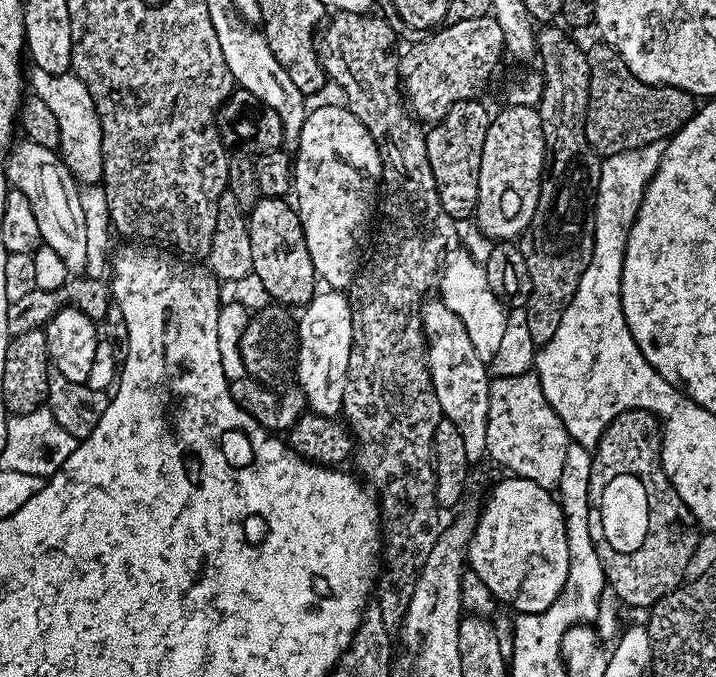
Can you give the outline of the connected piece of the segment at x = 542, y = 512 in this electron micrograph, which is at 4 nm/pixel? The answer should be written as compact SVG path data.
M509 475L492 488L484 509L479 509L476 529L468 543L467 567L492 591L501 605L509 604L513 613L544 612L568 587L568 575L572 565L572 548L568 544L568 527L564 510L551 491L538 486L537 482Z

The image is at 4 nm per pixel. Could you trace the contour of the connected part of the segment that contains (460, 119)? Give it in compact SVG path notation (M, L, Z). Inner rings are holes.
M479 99L463 100L450 106L447 114L441 120L435 121L427 129L424 137L426 154L430 170L434 174L438 198L442 202L442 210L446 210L446 214L450 214L454 218L471 217L476 211L482 146L468 144L468 124L470 124L468 120L474 116L474 106L479 106L480 103Z

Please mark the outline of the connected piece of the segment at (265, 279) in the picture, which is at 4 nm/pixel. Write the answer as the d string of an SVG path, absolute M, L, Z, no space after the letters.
M266 196L250 209L247 217L252 276L260 279L261 286L272 295L271 299L281 306L309 304L318 291L318 277L304 241L297 209L287 199Z

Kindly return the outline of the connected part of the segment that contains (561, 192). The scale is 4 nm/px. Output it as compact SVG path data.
M544 26L536 33L538 61L544 67L538 109L541 116L542 134L545 138L543 180L537 209L529 223L526 235L519 241L522 258L526 258L526 270L530 270L530 298L526 305L527 329L536 346L542 346L554 338L558 322L566 306L578 290L578 282L586 270L594 250L594 214L596 213L596 191L600 177L601 157L586 142L586 110L590 102L590 66L587 51L579 48L560 26Z

